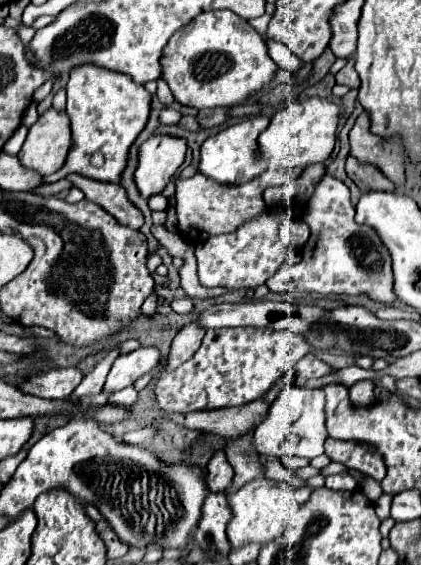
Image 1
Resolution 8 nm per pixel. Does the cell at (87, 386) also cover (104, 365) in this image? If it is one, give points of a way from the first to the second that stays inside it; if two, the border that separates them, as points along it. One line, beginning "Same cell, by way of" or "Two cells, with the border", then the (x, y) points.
Same cell, by way of (97, 376)

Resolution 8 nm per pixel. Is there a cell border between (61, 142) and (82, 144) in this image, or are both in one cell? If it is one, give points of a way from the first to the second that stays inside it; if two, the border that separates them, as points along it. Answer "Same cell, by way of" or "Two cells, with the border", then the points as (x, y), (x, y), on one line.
Two cells, with the border (42, 176), (52, 175), (63, 167), (69, 151), (72, 149), (72, 131), (66, 110)

